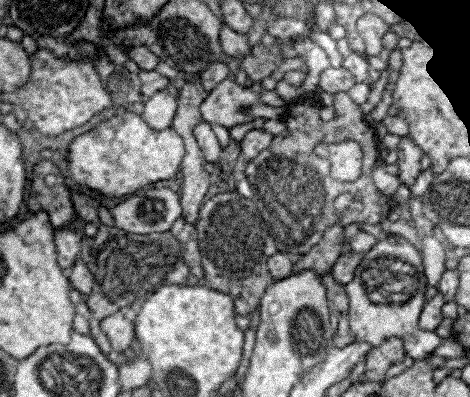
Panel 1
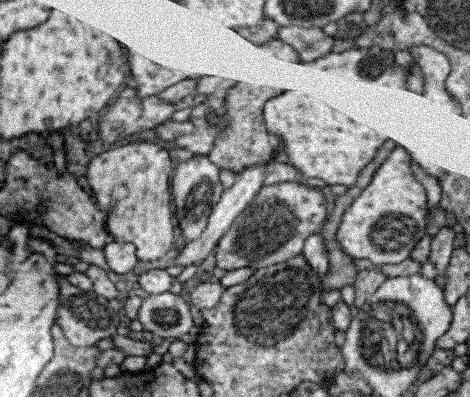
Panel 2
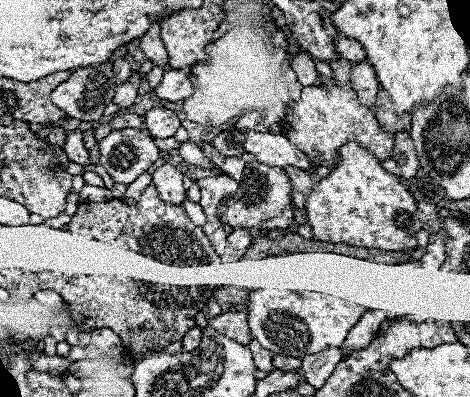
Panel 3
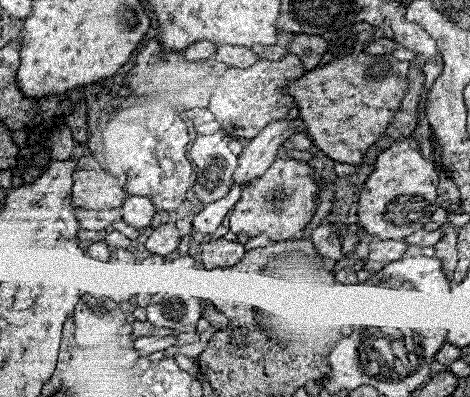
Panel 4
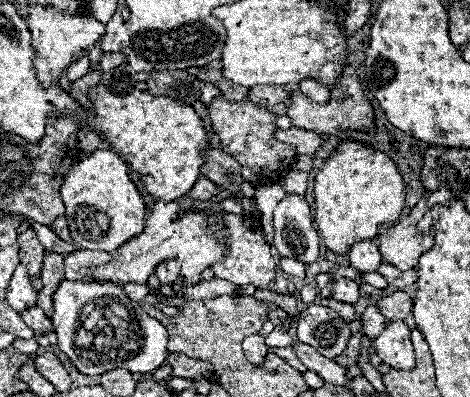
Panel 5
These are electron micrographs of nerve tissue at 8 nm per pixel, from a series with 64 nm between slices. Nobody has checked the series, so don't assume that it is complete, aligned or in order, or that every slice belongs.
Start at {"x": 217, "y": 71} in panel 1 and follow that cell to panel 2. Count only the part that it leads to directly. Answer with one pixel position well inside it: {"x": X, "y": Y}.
{"x": 131, "y": 308}

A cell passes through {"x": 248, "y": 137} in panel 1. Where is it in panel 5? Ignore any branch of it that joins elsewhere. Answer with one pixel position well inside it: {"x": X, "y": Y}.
{"x": 282, "y": 286}

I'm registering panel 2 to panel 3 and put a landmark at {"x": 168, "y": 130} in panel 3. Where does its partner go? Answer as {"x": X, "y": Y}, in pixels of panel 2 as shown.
{"x": 161, "y": 279}

